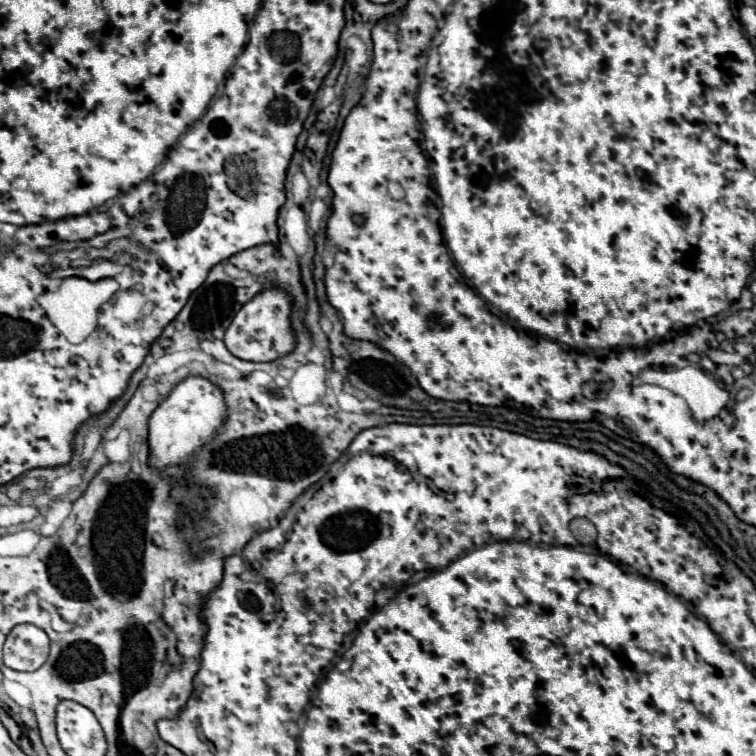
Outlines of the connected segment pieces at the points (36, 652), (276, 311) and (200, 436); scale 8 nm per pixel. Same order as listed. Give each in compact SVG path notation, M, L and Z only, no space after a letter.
M34 624L16 626L4 644L4 664L12 670L38 670L50 650L50 638Z
M272 288L254 296L254 300L244 304L242 310L236 314L236 318L232 320L232 324L228 326L224 336L226 348L236 358L250 360L250 362L270 362L280 356L286 356L286 352L294 348L294 332L288 320L290 304L292 304L292 298L282 288Z
M190 376L180 382L150 416L150 464L164 468L170 464L190 462L194 452L202 448L214 432L218 432L222 416L226 416L226 404L222 404L222 392L218 392L212 382L200 376Z

